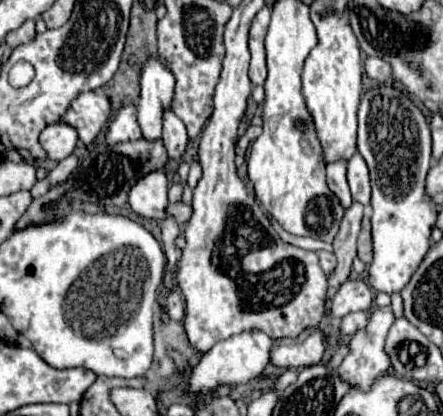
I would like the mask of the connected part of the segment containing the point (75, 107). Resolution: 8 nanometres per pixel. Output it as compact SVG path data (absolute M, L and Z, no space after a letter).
M88 91L80 93L60 117L62 123L68 123L78 131L78 139L88 145L100 133L104 123L110 117L110 101L102 93Z

